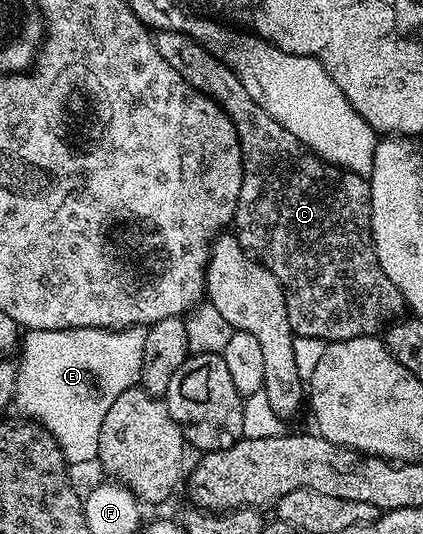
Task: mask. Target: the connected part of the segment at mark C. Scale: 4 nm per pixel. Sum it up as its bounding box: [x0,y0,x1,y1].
[153,30,407,344]

